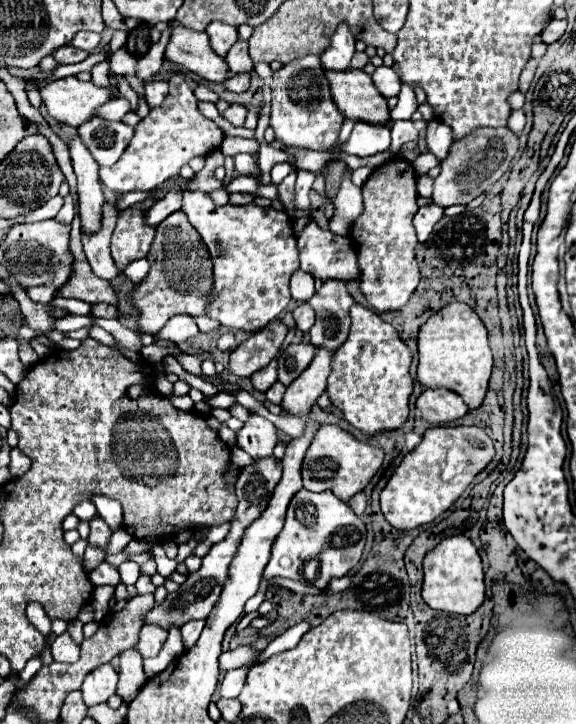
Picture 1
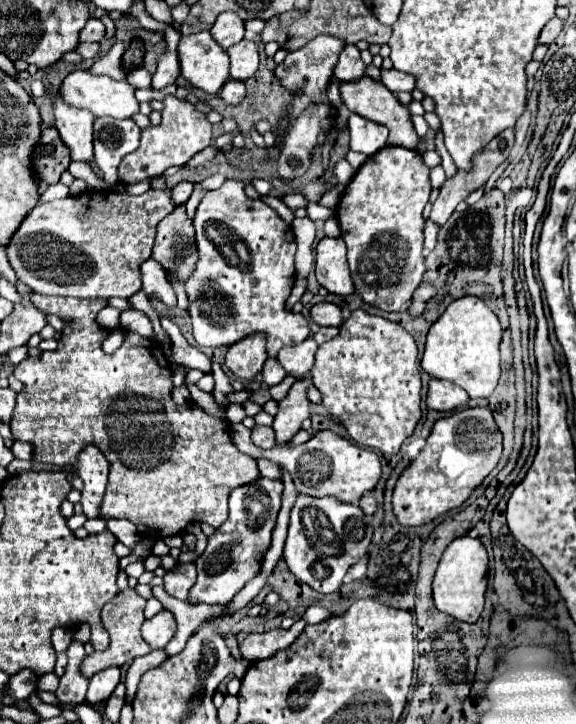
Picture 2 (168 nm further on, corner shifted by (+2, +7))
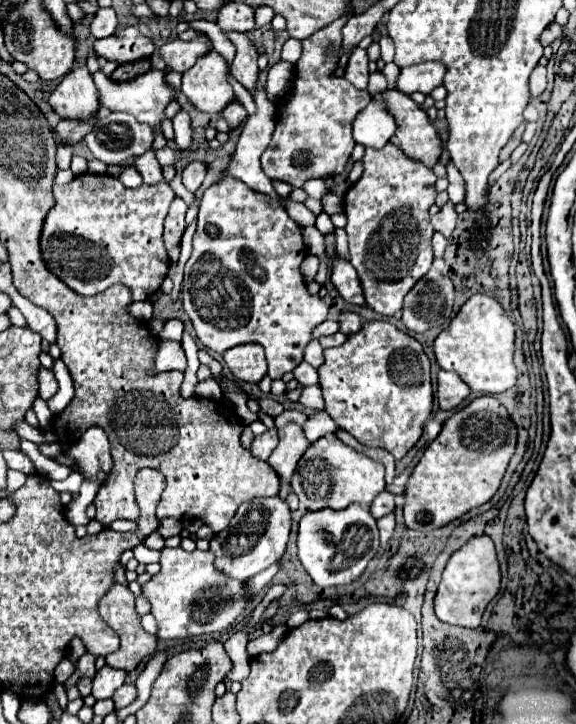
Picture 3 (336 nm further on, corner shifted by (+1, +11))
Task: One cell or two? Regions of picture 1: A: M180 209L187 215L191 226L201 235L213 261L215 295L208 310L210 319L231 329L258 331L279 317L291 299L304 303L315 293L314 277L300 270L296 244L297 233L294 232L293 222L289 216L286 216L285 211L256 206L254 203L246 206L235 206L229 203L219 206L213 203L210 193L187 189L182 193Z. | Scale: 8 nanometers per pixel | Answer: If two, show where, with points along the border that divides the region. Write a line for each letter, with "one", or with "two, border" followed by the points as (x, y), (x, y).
A: two, border (299, 270), (297, 269), (289, 278), (289, 292), (292, 298)

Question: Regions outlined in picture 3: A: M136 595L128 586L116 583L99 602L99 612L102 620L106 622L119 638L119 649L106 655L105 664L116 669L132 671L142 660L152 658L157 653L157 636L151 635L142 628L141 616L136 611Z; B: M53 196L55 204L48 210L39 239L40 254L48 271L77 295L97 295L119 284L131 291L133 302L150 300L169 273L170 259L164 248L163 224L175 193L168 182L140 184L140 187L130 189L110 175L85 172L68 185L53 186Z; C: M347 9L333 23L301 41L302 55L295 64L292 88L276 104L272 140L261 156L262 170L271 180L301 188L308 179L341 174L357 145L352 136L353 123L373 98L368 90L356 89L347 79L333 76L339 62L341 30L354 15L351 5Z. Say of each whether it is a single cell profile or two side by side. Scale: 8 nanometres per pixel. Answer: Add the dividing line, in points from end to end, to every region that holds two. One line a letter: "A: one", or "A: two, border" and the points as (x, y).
A: one
B: one
C: one

